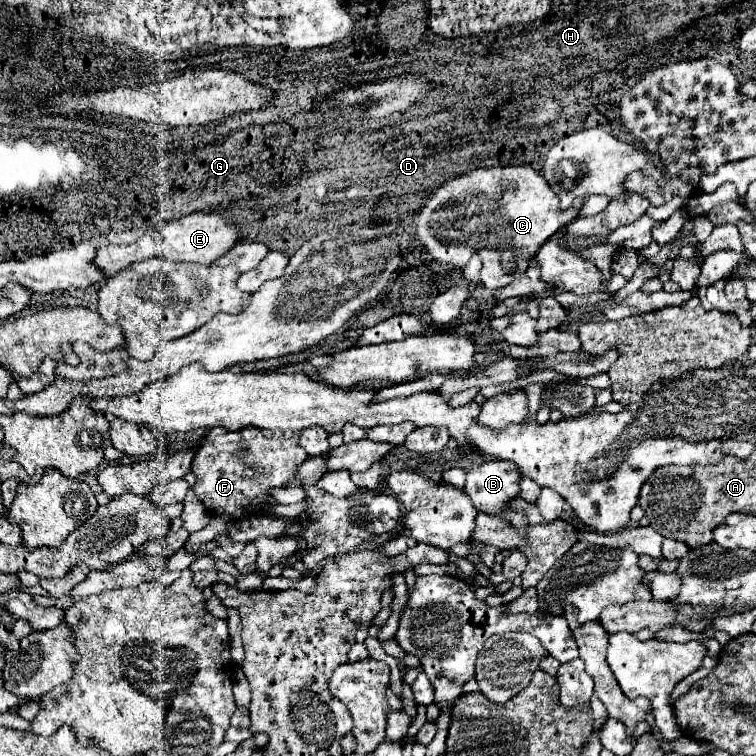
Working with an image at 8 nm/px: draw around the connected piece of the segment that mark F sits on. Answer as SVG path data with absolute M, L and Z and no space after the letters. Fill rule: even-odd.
M212 428L210 434L204 438L202 446L198 448L194 460L192 460L192 472L196 474L196 484L194 484L194 494L198 500L206 506L206 510L212 516L228 514L232 516L234 522L262 514L264 504L274 504L274 498L270 498L272 488L284 488L298 472L298 466L308 458L306 450L296 444L296 438L266 438L258 428L244 428L238 432L228 432L226 428Z

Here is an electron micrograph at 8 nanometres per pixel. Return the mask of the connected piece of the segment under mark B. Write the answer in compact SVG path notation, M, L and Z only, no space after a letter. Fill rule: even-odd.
M492 460L492 462L484 462L480 466L474 466L470 472L468 472L468 480L466 480L466 486L464 486L464 492L470 496L472 504L476 510L480 512L486 512L486 514L498 514L502 516L504 520L508 520L522 538L526 538L526 528L528 528L528 518L524 512L516 512L510 502L514 498L520 496L520 470L518 466L512 462L512 460Z

